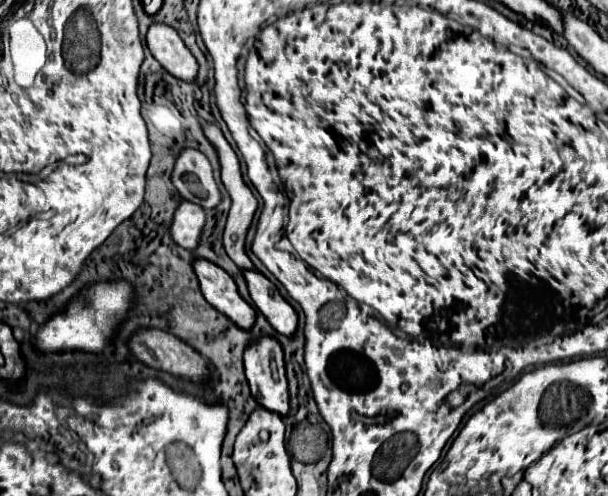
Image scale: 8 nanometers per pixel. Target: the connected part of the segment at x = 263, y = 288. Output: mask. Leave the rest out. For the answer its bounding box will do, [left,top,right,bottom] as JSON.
[245,271,297,337]

